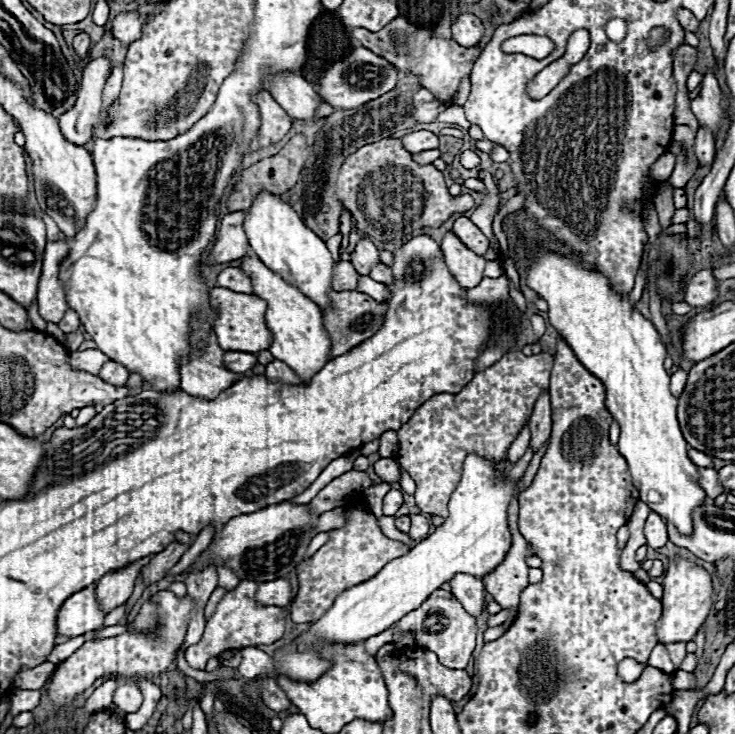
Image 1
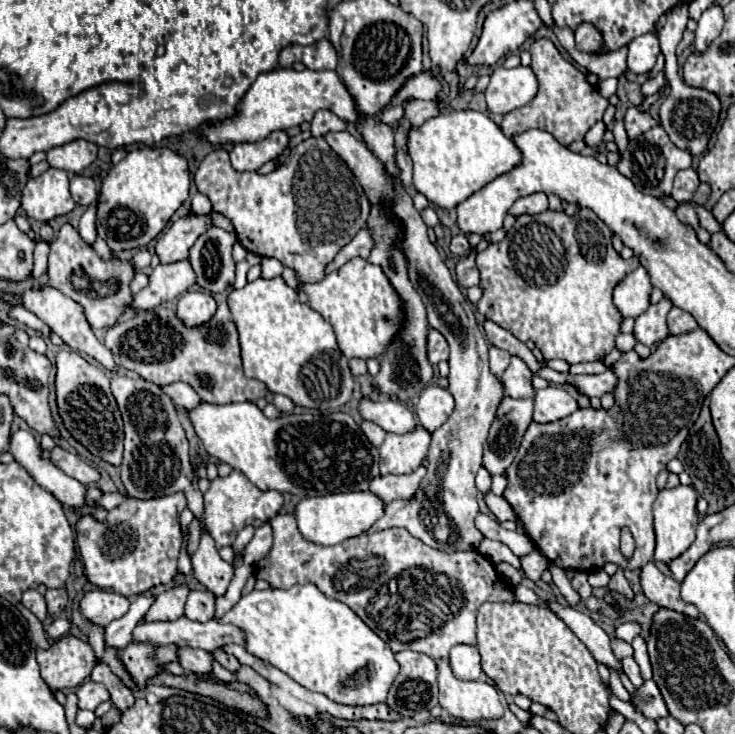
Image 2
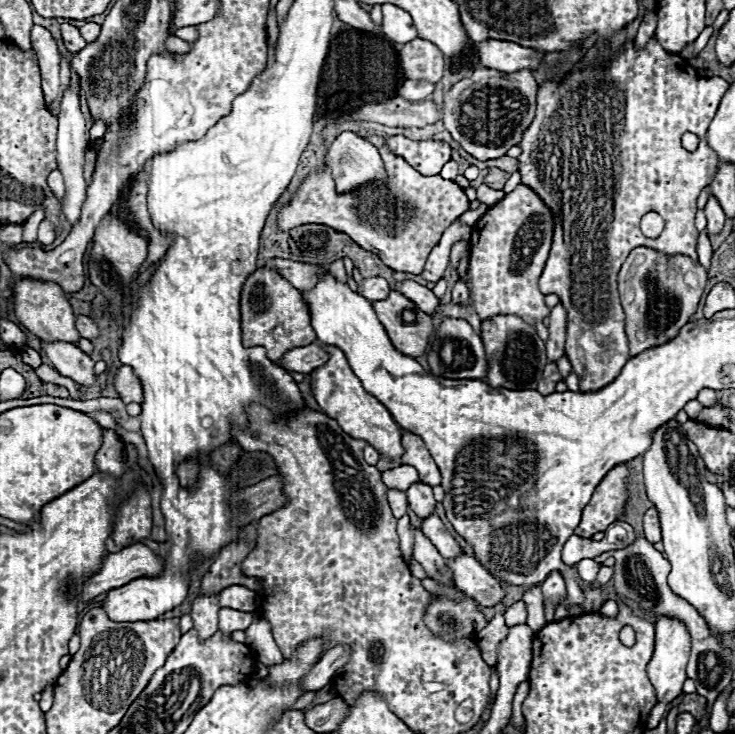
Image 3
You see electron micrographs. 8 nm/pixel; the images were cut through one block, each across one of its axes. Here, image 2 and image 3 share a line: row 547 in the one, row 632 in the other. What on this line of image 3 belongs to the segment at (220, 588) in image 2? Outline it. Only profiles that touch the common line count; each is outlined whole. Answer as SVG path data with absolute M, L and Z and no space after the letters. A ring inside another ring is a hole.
M218 594L210 596L196 596L192 602L190 616L194 620L194 628L198 630L198 636L206 640L208 636L214 636L218 630Z

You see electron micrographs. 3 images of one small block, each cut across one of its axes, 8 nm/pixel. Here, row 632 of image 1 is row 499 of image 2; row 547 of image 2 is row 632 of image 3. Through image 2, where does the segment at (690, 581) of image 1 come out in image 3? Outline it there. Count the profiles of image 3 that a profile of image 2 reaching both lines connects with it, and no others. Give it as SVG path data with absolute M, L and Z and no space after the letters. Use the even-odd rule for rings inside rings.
M660 616L656 622L656 650L654 650L654 656L648 664L648 676L656 688L658 700L664 700L670 704L676 696L682 694L682 684L686 680L686 664L688 664L690 648L692 648L692 638L690 638L690 632L684 626L684 622L680 622L678 618Z

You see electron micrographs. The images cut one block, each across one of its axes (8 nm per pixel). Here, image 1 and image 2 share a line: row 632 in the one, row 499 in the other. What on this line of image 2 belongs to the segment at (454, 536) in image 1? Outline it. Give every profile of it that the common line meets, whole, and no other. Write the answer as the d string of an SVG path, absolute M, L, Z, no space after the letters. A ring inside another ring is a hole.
M344 492L304 498L294 506L294 516L302 538L320 546L334 546L342 540L360 536L384 514L384 502L372 492Z

